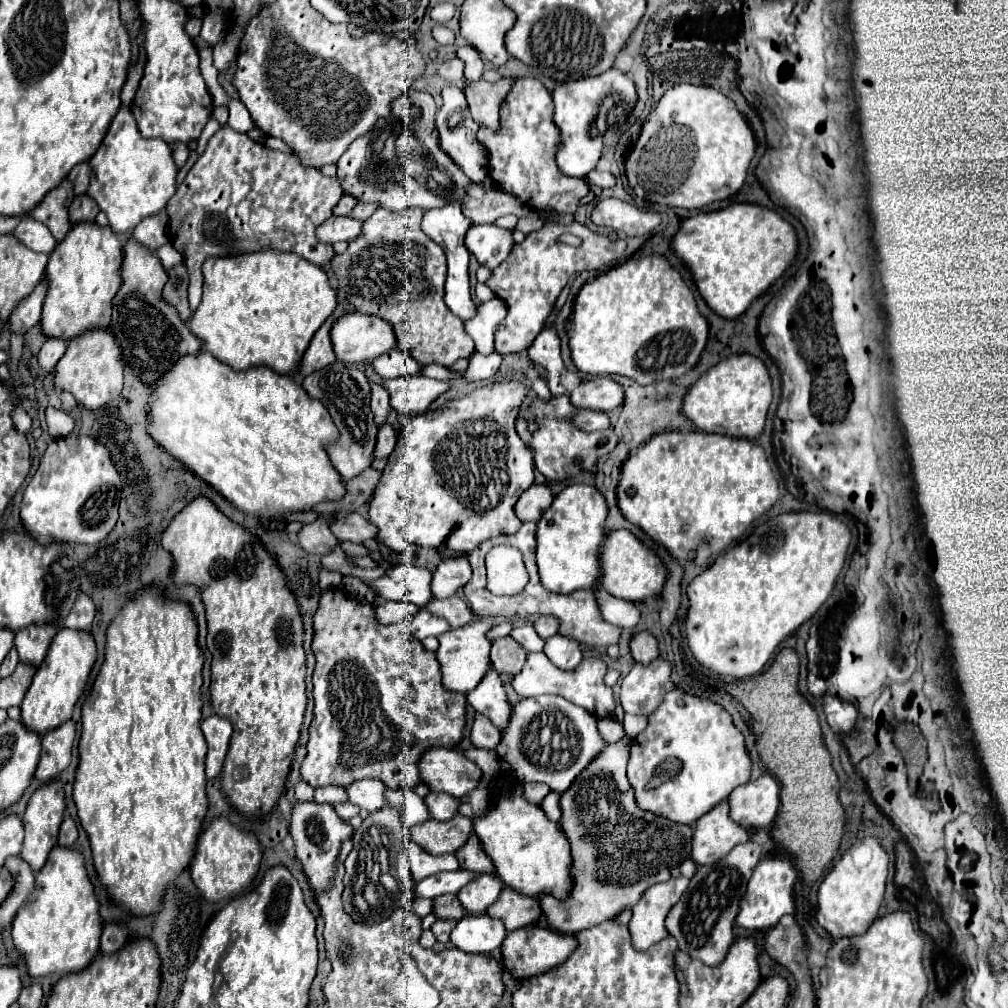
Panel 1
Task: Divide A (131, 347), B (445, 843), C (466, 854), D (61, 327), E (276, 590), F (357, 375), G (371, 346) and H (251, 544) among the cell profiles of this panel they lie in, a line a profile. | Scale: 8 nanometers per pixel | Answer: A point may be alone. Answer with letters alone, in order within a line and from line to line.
A
B
C
D
E H
F
G

